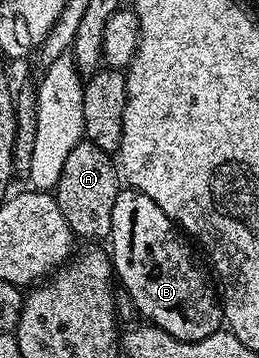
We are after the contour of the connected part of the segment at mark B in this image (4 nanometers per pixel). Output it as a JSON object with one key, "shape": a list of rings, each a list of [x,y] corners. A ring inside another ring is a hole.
{"shape":[[[121,189],[117,192],[115,209],[111,213],[111,229],[109,230],[108,242],[113,243],[111,258],[116,278],[120,286],[134,299],[140,314],[150,324],[167,333],[171,337],[179,337],[183,341],[199,341],[203,337],[211,337],[211,333],[222,330],[223,307],[219,302],[219,295],[213,292],[211,284],[205,280],[203,272],[197,268],[191,252],[185,248],[186,240],[179,234],[173,220],[151,201],[143,193],[132,189]]]}

